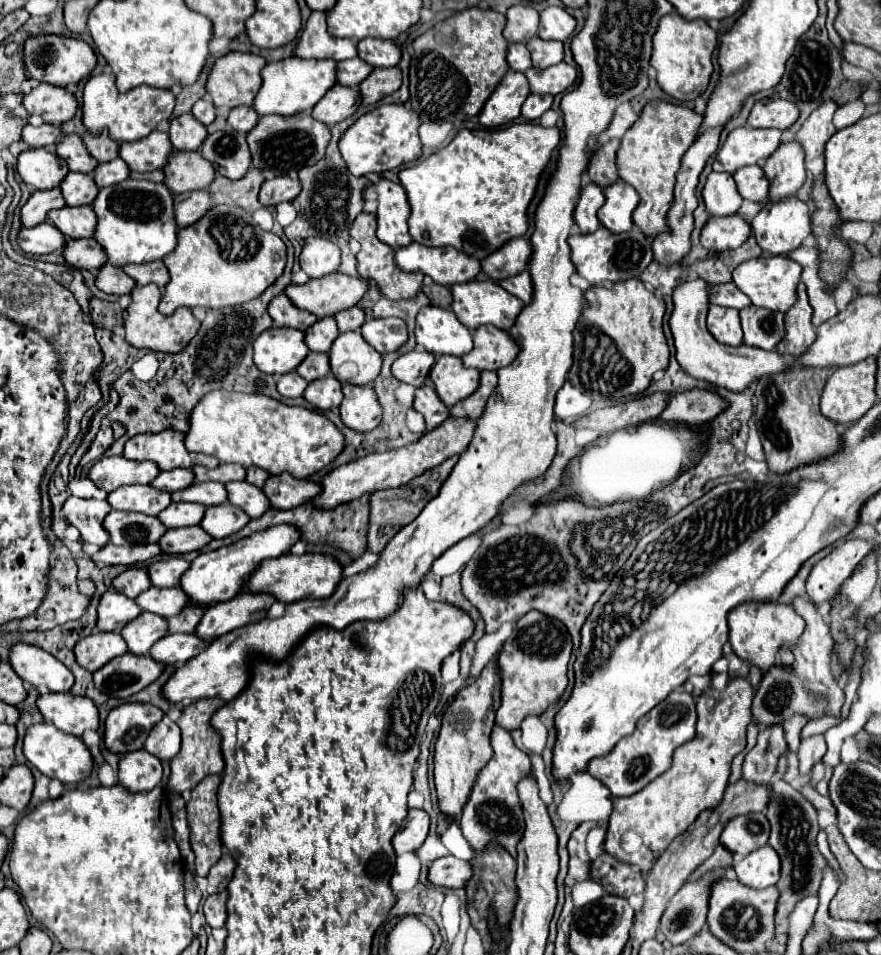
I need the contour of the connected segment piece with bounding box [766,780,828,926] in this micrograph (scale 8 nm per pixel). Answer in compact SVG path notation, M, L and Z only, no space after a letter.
M776 780L770 784L770 800L766 806L766 818L772 826L768 844L778 852L778 856L782 860L782 872L780 872L780 880L776 884L778 892L780 892L780 900L778 900L778 908L776 908L776 926L780 926L782 922L788 922L788 916L796 908L798 900L818 894L828 862L820 854L818 844L816 844L816 836L820 830L818 820L816 820L816 808L798 790L794 790L788 782Z

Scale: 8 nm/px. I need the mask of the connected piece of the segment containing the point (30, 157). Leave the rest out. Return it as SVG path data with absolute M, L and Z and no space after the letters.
M30 148L18 156L16 166L24 184L34 190L50 190L56 188L68 174L66 164L48 148Z

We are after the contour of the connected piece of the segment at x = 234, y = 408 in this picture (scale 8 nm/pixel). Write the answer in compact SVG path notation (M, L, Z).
M224 388L216 392L208 392L192 410L188 422L190 428L184 436L184 442L190 452L204 452L216 456L220 462L236 462L242 464L244 468L250 466L266 468L266 472L270 472L272 476L288 472L296 478L306 478L328 466L344 448L342 432L328 418L304 406L286 406L264 394L236 394L236 392L226 392Z

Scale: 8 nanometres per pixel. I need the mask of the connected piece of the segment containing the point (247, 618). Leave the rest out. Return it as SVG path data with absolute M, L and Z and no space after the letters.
M242 592L228 602L216 602L210 608L206 608L194 634L200 640L206 640L206 644L210 644L218 636L224 636L236 628L266 618L272 602L274 598L268 594L250 592Z

